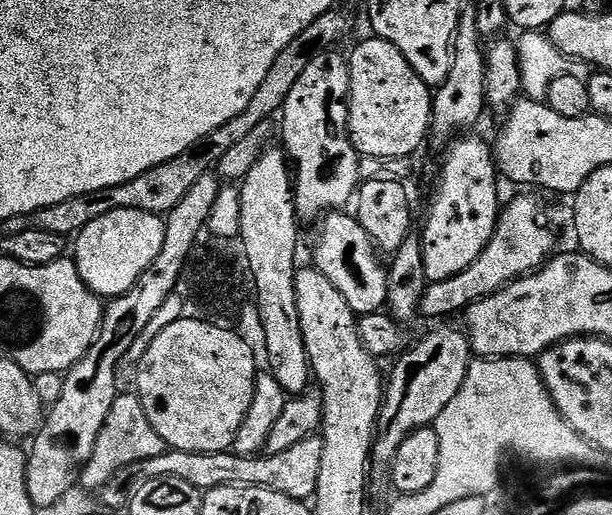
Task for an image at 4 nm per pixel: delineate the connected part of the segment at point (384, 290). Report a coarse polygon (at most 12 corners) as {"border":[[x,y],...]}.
{"border":[[355,214],[316,231],[316,270],[358,317],[388,305],[388,267]]}

